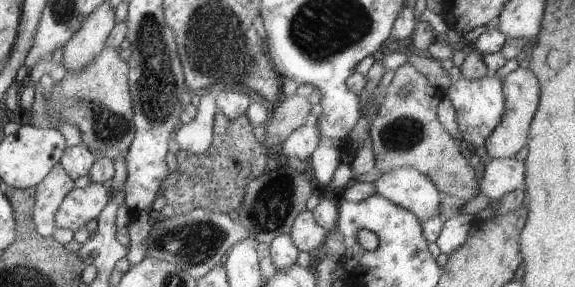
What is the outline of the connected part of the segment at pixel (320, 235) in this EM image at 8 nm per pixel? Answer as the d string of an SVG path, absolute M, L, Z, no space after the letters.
M304 209L294 218L289 237L298 250L311 252L323 243L326 231L314 220L311 211Z

